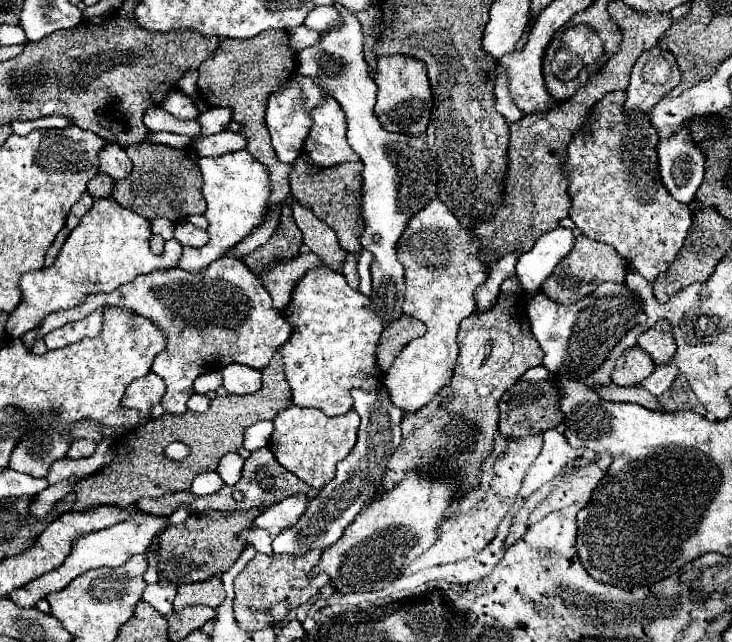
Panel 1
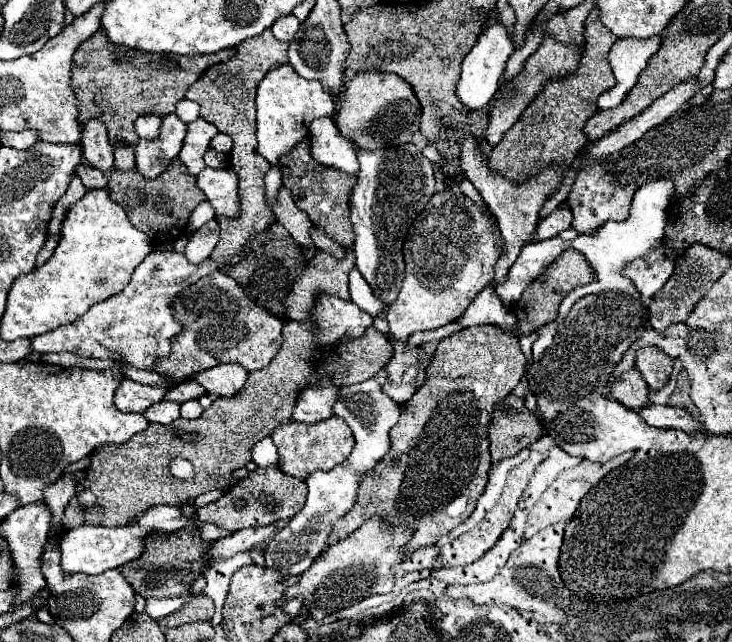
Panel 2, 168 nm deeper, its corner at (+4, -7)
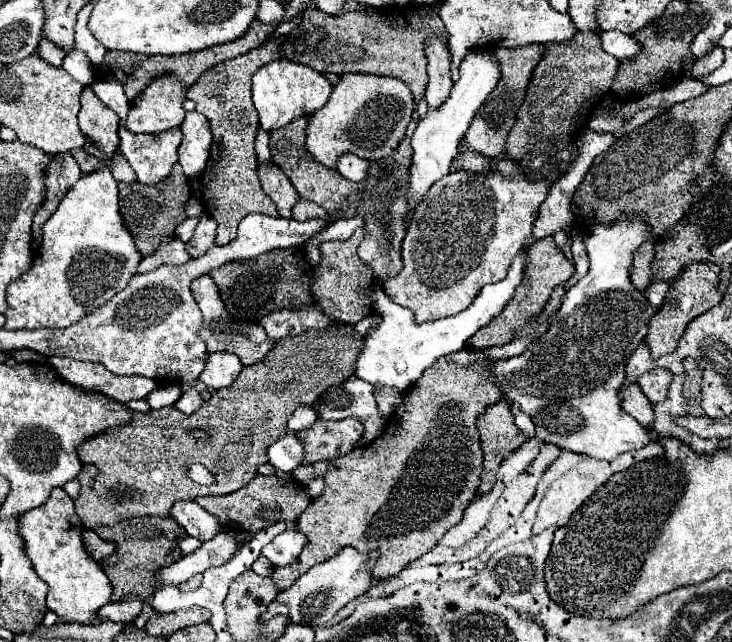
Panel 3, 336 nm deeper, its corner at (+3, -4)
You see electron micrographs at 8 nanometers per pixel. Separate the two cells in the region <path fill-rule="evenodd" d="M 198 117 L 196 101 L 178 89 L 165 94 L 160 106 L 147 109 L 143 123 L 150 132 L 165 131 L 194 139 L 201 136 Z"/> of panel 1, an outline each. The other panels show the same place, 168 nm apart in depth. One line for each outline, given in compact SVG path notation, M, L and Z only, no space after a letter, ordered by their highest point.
M179 89L165 94L161 107L177 119L192 121L192 119L199 117L196 101L193 102L189 96Z
M160 106L147 109L143 116L143 123L150 132L171 132L188 137L198 138L201 136L199 119L183 120L177 119L167 110Z

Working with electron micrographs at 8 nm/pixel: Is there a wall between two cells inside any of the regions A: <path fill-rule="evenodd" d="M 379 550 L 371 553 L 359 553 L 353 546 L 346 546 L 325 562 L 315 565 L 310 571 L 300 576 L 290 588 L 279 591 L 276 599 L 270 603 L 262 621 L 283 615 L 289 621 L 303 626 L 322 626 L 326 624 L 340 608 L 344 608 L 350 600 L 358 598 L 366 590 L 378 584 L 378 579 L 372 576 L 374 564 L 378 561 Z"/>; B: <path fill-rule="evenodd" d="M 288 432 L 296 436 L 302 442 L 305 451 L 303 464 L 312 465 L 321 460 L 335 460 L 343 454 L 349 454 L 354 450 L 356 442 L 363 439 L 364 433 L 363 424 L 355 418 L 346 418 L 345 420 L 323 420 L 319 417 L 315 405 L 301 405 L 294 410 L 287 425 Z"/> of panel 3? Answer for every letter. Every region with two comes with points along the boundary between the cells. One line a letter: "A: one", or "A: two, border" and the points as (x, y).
A: one
B: two, border (319, 417), (309, 427), (292, 433)

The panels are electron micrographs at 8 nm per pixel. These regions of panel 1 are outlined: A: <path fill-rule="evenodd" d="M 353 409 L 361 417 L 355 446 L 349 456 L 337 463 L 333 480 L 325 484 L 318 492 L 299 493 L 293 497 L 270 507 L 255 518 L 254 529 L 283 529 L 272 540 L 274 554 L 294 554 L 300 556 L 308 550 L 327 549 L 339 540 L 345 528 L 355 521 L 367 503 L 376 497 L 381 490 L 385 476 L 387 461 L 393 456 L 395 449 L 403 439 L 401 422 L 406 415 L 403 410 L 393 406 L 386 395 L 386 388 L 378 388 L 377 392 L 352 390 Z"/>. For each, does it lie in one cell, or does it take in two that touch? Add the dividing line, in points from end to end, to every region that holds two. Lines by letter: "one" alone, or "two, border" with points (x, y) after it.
A: two, border (316, 492), (295, 523), (283, 530)

